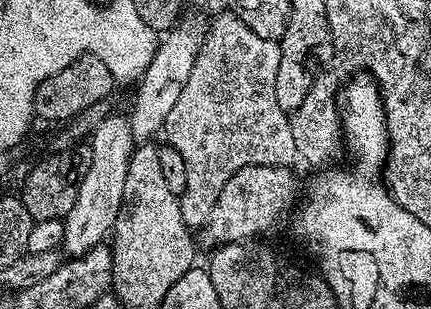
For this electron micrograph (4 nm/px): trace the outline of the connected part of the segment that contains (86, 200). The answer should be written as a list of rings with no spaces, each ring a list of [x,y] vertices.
[[[112,113],[107,119],[100,121],[93,135],[89,136],[88,146],[88,173],[84,173],[84,181],[80,181],[80,194],[76,196],[76,205],[72,205],[64,220],[61,250],[70,257],[88,253],[114,230],[114,222],[124,201],[124,177],[128,173],[128,161],[136,146],[129,118],[125,114]]]

